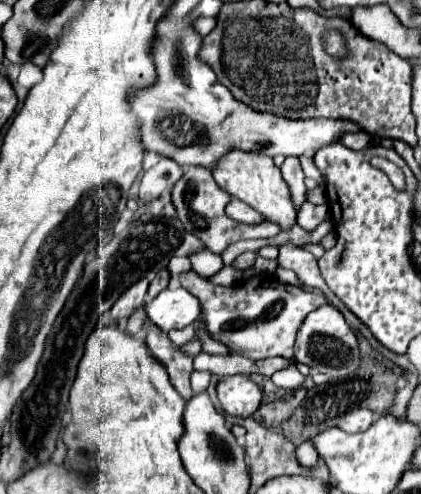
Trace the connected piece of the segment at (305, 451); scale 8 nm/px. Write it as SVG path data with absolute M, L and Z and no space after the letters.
M304 440L296 448L296 456L298 456L298 462L302 462L302 468L306 468L306 470L314 470L318 466L318 454L316 454L314 446L310 444L310 440Z

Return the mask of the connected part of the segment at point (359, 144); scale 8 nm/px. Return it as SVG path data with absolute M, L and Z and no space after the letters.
M360 130L360 132L356 132L356 134L344 134L340 142L342 142L344 146L348 146L350 150L362 150L362 148L370 146L370 142L374 142L374 140L372 140L370 134L366 134L366 132Z

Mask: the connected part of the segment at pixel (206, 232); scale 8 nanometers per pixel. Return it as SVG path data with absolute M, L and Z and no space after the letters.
M192 166L174 186L172 190L172 202L176 206L178 218L184 224L184 228L198 236L198 240L202 240L206 244L206 248L210 248L210 252L214 254L222 254L230 244L238 242L238 240L248 240L248 238L272 238L280 232L278 224L264 220L258 226L248 226L248 224L240 224L234 222L226 216L224 208L230 200L230 194L224 192L212 178L212 172L208 168L202 166Z

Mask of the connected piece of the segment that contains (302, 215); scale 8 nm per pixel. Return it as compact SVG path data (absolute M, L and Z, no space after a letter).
M306 202L302 206L302 212L298 212L298 226L302 226L304 230L312 232L320 222L330 218L330 208L326 204L316 206L312 202Z

